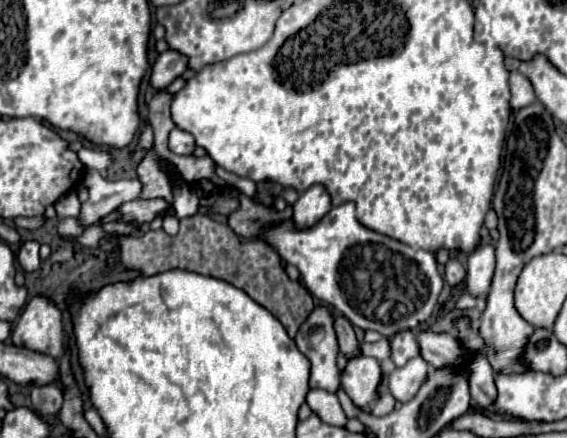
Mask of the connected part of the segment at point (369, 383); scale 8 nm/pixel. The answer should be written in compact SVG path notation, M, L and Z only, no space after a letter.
M359 356L349 360L345 372L341 374L341 388L359 406L367 408L379 400L379 384L383 378L381 362L369 356Z

